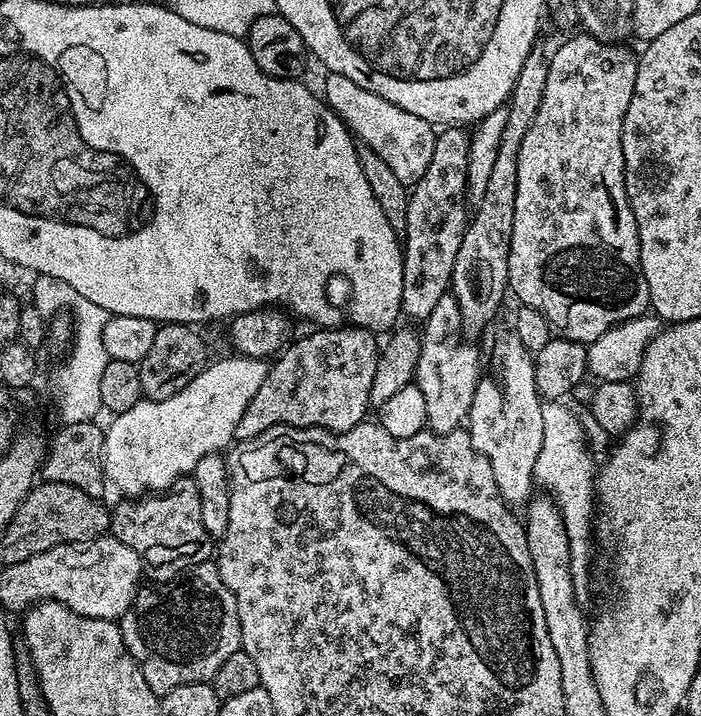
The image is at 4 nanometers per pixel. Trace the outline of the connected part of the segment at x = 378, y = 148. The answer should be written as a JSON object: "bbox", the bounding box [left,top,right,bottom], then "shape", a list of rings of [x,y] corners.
{"bbox":[322,72,435,186],"shape":[[[328,72],[325,77],[322,98],[328,107],[344,121],[349,131],[365,147],[374,150],[382,158],[400,182],[409,186],[416,184],[433,158],[435,127],[424,118],[418,118],[416,114],[407,113],[401,107],[394,106],[380,95],[363,90],[342,74]]]}

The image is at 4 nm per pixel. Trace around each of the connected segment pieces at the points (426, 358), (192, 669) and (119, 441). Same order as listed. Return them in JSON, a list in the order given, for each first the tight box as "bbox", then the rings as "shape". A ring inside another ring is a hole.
[{"bbox":[414,294,482,432],"shape":[[[450,294],[443,296],[434,310],[430,310],[422,328],[414,383],[422,390],[422,398],[426,398],[427,427],[433,432],[452,432],[468,419],[474,390],[482,375],[482,356],[480,360],[479,350],[467,344],[472,342],[462,335],[462,314],[458,302]]]},{"bbox":[118,559,241,697],"shape":[[[206,559],[174,580],[156,582],[151,586],[153,588],[144,586],[137,591],[134,602],[118,621],[126,650],[130,650],[134,662],[142,670],[146,686],[150,686],[150,690],[161,697],[174,690],[174,686],[211,681],[218,666],[222,666],[222,662],[226,662],[230,654],[241,651],[240,623],[234,594],[230,594],[230,590],[222,582],[218,566],[211,559]]]},{"bbox":[104,354,269,498],"shape":[[[228,354],[225,360],[213,359],[208,367],[202,370],[202,374],[198,374],[194,382],[178,390],[178,394],[165,400],[143,398],[125,413],[113,415],[110,420],[112,425],[107,425],[104,433],[105,481],[111,487],[113,484],[118,491],[124,492],[120,494],[128,498],[159,494],[171,488],[177,480],[192,473],[198,462],[202,462],[202,458],[223,453],[233,443],[236,427],[238,422],[242,422],[246,406],[250,406],[262,382],[266,382],[269,367],[268,360]]]}]

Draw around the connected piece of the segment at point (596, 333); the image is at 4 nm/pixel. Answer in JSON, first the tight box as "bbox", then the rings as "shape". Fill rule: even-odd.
{"bbox":[508,32,650,346],"shape":[[[585,32],[575,33],[565,40],[567,41],[549,57],[546,90],[542,93],[538,112],[534,114],[534,120],[530,122],[526,138],[522,138],[522,146],[518,150],[518,194],[514,198],[514,230],[510,234],[508,287],[511,295],[516,295],[523,307],[538,310],[538,314],[547,318],[549,324],[563,339],[587,346],[593,344],[602,334],[606,334],[606,330],[610,330],[616,324],[633,320],[635,316],[643,316],[650,308],[646,278],[640,265],[638,226],[630,210],[630,202],[626,198],[622,158],[622,122],[626,118],[626,106],[630,106],[630,98],[634,98],[634,78],[638,60],[634,52],[632,54],[624,48],[625,45],[602,43]]]}

